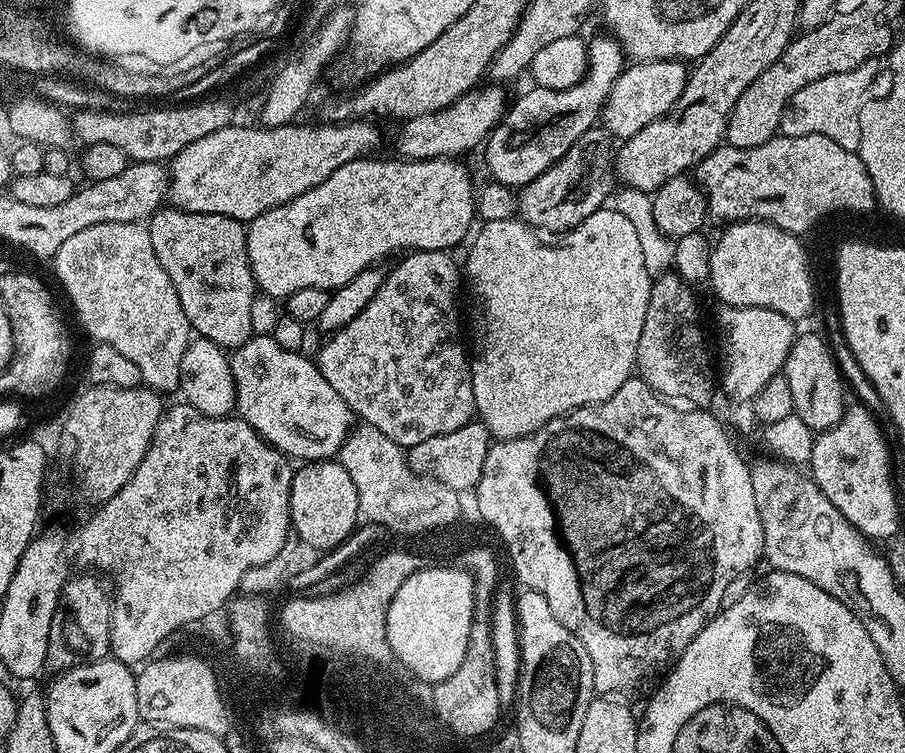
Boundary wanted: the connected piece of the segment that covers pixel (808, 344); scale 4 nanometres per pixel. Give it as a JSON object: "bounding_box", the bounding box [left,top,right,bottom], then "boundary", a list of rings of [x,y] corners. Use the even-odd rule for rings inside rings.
{"bounding_box":[782,333,846,434],"boundary":[[[818,333],[797,335],[784,363],[782,375],[790,384],[790,395],[794,398],[794,415],[802,418],[802,422],[806,422],[806,426],[810,426],[813,433],[819,434],[840,423],[846,411],[844,384],[840,381],[840,368],[836,365],[827,342]]]}

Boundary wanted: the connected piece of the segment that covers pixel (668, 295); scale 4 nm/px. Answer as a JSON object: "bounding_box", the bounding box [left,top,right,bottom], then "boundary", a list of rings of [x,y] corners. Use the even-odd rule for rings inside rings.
{"bounding_box":[636,271,712,406],"boundary":[[[675,271],[655,277],[646,322],[642,322],[642,338],[638,338],[636,368],[641,378],[661,397],[676,402],[689,400],[692,406],[708,406],[712,400],[712,364],[704,345],[700,304],[692,292],[695,292],[693,285]]]}

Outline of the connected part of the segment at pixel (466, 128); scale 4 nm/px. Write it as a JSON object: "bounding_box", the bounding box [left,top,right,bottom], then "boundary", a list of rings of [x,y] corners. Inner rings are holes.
{"bounding_box":[395,83,509,160],"boundary":[[[485,83],[473,88],[471,92],[442,110],[403,121],[399,125],[400,133],[396,136],[395,155],[405,160],[434,160],[460,158],[463,157],[460,156],[463,152],[468,152],[471,148],[479,149],[509,107],[509,97],[504,97],[504,92],[500,88],[503,87],[499,83]]]}

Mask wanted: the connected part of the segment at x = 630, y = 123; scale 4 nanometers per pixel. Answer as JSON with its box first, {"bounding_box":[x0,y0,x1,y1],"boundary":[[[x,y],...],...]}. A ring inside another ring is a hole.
{"bounding_box":[602,60,690,141],"boundary":[[[646,60],[632,62],[614,82],[604,103],[602,127],[617,141],[629,140],[642,126],[650,126],[658,118],[673,111],[690,75],[690,68],[682,60]]]}

